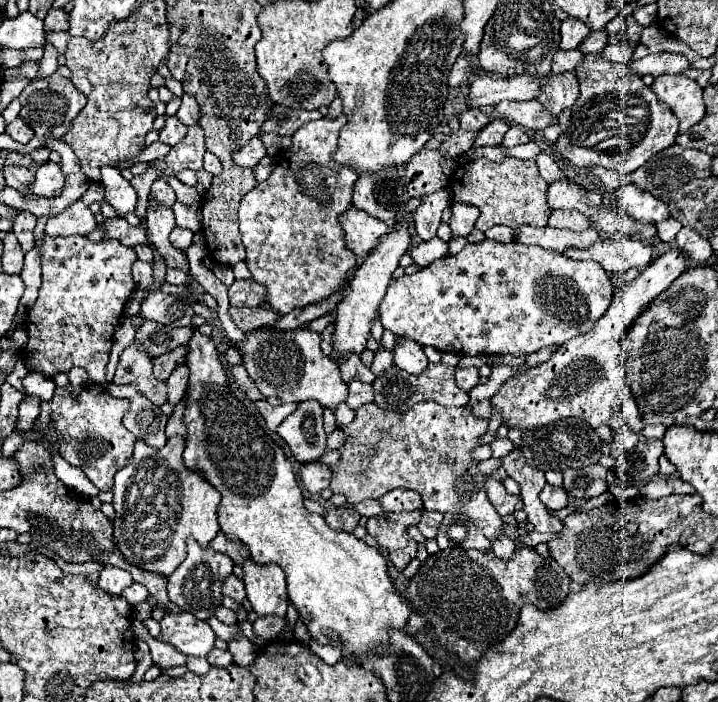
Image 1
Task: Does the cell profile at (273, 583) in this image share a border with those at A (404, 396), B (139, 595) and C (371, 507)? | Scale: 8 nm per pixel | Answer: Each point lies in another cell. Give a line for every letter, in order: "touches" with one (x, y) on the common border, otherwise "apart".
A: apart
B: apart
C: apart

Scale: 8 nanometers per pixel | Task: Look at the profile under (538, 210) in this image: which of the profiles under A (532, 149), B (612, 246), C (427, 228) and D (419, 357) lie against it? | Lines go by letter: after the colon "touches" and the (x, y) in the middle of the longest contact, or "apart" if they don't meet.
A: touches (521, 159)
B: apart
C: touches (450, 193)
D: apart

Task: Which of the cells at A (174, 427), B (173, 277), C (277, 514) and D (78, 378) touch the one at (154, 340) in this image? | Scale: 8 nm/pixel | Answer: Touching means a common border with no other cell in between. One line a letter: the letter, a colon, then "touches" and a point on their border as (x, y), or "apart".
A: apart
B: apart
C: touches (191, 336)
D: apart

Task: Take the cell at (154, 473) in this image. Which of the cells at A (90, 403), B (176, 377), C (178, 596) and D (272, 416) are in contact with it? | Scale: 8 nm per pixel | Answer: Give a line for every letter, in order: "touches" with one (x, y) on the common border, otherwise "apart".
A: touches (124, 465)
B: apart
C: touches (186, 552)
D: apart

